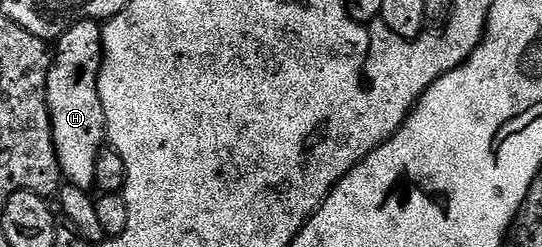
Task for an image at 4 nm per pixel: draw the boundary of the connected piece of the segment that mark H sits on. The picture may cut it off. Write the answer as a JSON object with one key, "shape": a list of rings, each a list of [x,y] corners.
{"shape":[[[77,20],[63,36],[58,37],[52,48],[46,83],[46,101],[62,179],[87,190],[94,188],[96,158],[107,143],[104,106],[98,89],[98,75],[102,69],[102,30],[103,25],[97,20]]]}

